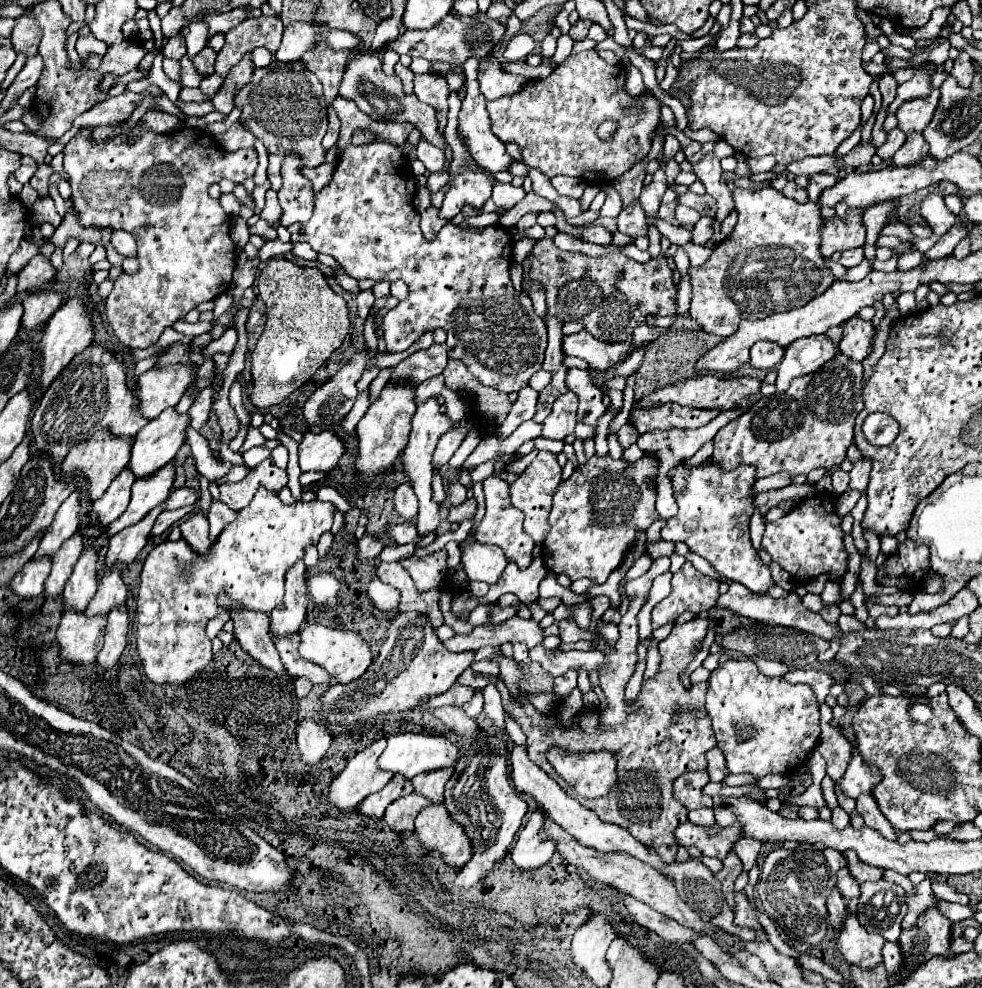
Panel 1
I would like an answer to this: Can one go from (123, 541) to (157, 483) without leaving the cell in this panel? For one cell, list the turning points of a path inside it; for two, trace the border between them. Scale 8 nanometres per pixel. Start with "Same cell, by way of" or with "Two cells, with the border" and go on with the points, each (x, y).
Two cells, with the border (109, 537), (113, 537), (114, 534), (121, 532), (124, 528), (136, 524), (154, 506), (166, 501)

